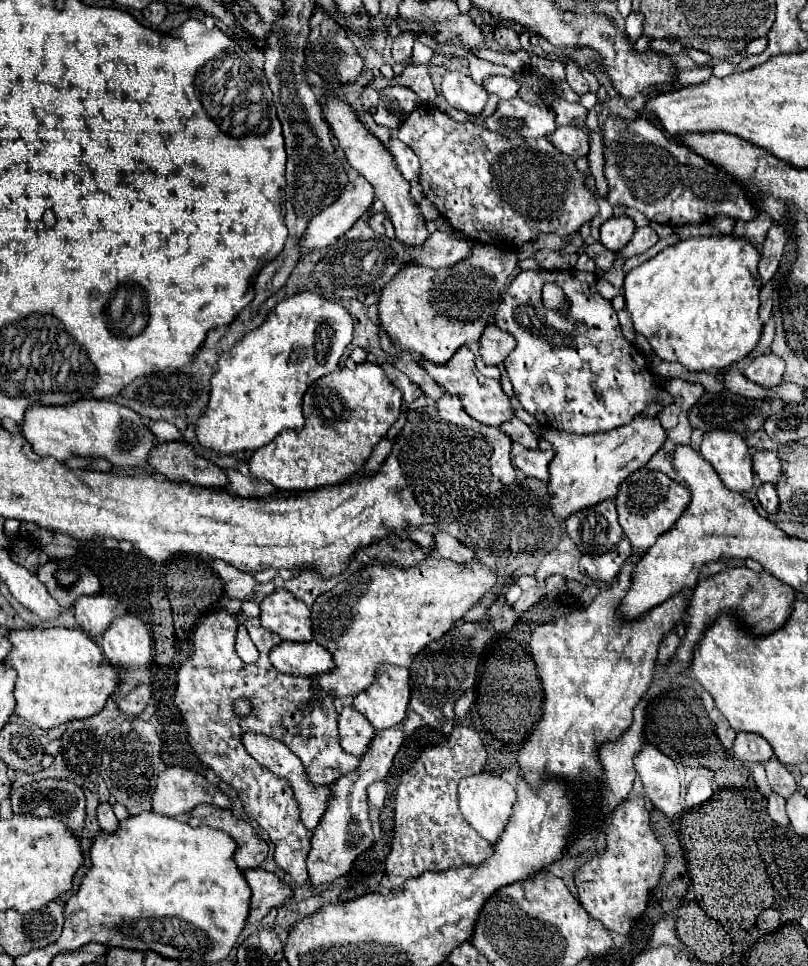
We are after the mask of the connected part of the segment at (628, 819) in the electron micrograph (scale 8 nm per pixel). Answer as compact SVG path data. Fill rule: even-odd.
M643 798L623 802L611 818L613 820L605 828L605 852L579 868L575 884L579 888L579 902L593 918L617 934L627 934L633 926L633 920L639 918L647 906L647 896L661 876L665 856L663 846L649 826L649 812Z

